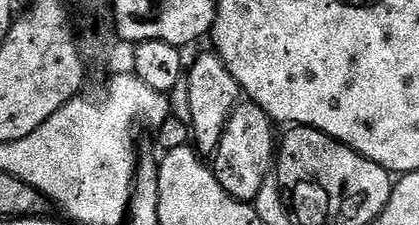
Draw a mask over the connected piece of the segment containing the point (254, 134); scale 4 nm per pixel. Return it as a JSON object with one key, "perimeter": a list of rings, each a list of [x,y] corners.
{"perimeter":[[[242,100],[234,107],[218,145],[218,153],[212,158],[216,180],[220,180],[220,188],[224,188],[228,196],[253,203],[254,197],[265,188],[266,177],[269,174],[271,177],[276,162],[276,134],[274,138],[273,128],[272,119],[256,103]]]}

